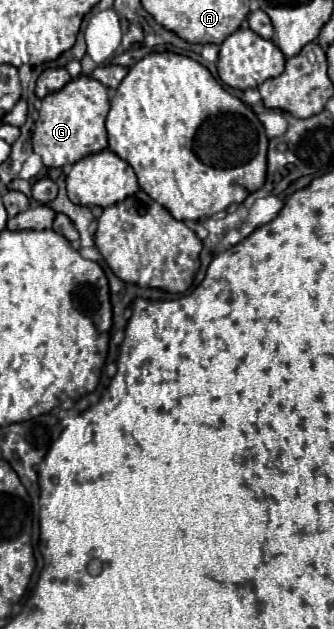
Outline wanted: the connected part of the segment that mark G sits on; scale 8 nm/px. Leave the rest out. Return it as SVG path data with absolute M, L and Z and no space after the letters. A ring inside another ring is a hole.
M86 75L72 79L70 85L64 85L58 93L48 93L42 99L40 117L32 133L34 153L42 157L42 163L46 167L64 167L74 165L76 161L80 161L90 153L104 151L108 147L104 127L108 109L110 109L108 89L100 81Z

